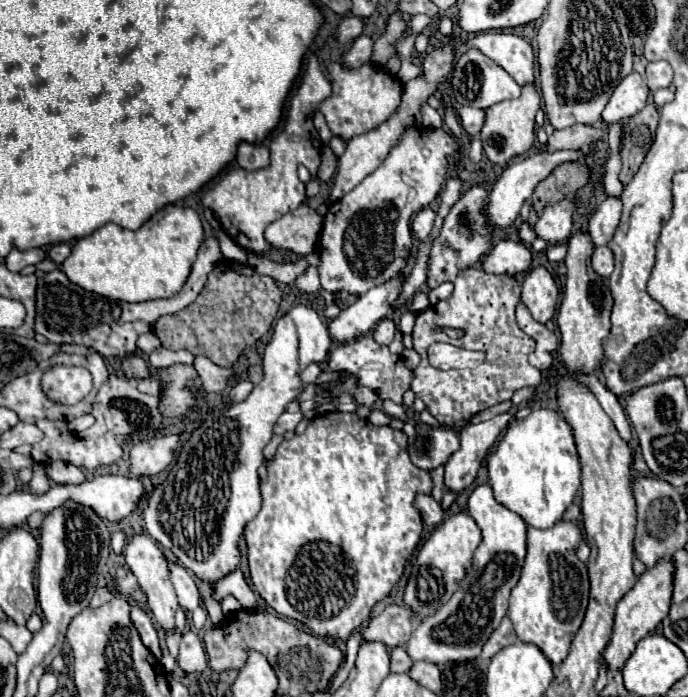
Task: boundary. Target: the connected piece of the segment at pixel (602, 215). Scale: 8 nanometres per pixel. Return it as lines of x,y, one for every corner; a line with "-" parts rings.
608,196
594,216
588,222
588,234
592,236
596,246
606,246
608,240
612,240
618,224
620,224
620,212
622,212
622,202
618,198

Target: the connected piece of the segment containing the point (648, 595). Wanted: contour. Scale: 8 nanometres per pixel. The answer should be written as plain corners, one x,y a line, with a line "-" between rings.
662,560
654,568
648,568
636,582
636,586
624,594
624,598
616,606
616,618
614,618
614,630
610,636
608,646
602,652
602,664
616,672
624,666
624,662
630,658
630,654
636,648
636,642
640,642
644,636
656,630
656,626
668,616
670,604
672,604
672,562

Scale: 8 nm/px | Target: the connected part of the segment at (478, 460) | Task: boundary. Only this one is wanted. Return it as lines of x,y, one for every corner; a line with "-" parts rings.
508,412
498,414
496,418
472,424
458,434
460,450
454,452
444,466
446,468
446,476
444,476
446,488
454,492
462,492
474,482
478,468
482,466
482,460
486,458
488,450
494,446
498,436
506,430
510,420
512,416

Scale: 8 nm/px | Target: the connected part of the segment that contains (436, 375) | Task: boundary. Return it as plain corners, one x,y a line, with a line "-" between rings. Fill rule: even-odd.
475,266
460,272
448,300
440,300
416,316
412,338
414,350
422,356
422,362
414,370
412,390
440,424
450,426
462,420
466,422
480,410
510,400
518,388
534,388
540,384
540,370
528,364
528,354
534,350
536,342
518,328
514,318
518,300
520,282
514,276
488,274
-
444,328
462,328
466,334
460,340
452,340
442,332
-
436,342
454,344
466,350
486,350
486,364
478,366
476,370
432,368
426,350

